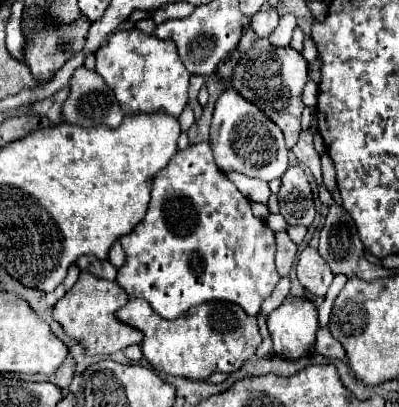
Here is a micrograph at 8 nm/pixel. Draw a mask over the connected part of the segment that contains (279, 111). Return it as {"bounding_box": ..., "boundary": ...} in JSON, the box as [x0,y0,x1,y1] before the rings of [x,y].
{"bounding_box":[231,39,307,149],"boundary":[[[257,39],[247,49],[233,69],[231,87],[241,93],[243,99],[255,103],[285,135],[291,149],[301,133],[301,113],[305,109],[301,101],[303,87],[307,83],[307,61],[291,47],[275,47],[269,39]]]}

